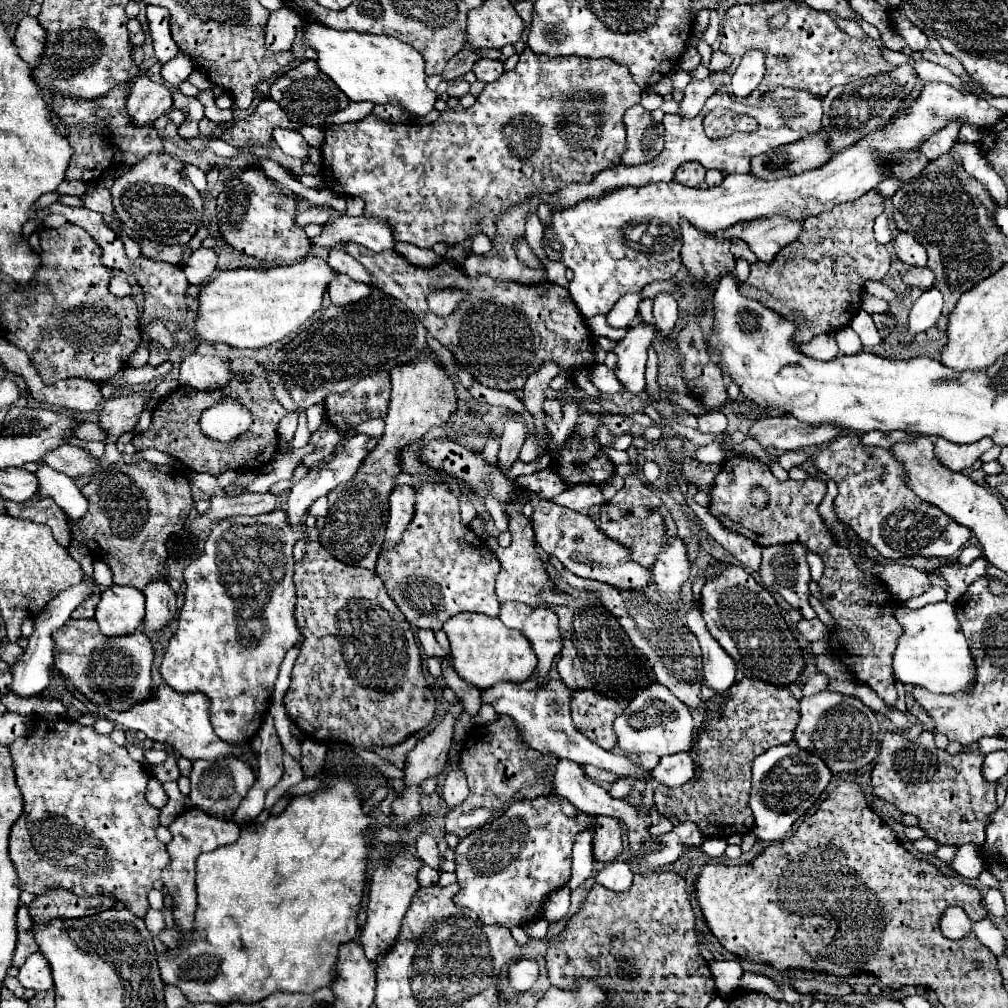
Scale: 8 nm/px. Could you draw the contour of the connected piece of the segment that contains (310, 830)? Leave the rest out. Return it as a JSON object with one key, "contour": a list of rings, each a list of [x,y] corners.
{"contour":[[[330,782],[328,790],[308,794],[308,796],[294,796],[288,804],[288,808],[280,816],[270,816],[262,828],[260,824],[248,824],[242,828],[240,838],[230,846],[220,846],[214,852],[200,854],[196,862],[196,884],[198,884],[198,908],[194,918],[194,928],[190,932],[184,932],[180,938],[180,944],[176,948],[166,948],[166,952],[158,954],[158,966],[164,984],[176,986],[182,990],[182,994],[192,1002],[214,1002],[220,1006],[242,1002],[242,1004],[256,1004],[262,1002],[266,996],[274,992],[302,992],[302,994],[314,994],[320,988],[330,988],[336,980],[336,960],[338,950],[342,944],[352,942],[358,934],[356,924],[356,910],[364,898],[366,888],[366,868],[368,868],[368,850],[370,840],[366,838],[366,814],[362,812],[362,800],[360,790],[356,784],[346,782]]]}

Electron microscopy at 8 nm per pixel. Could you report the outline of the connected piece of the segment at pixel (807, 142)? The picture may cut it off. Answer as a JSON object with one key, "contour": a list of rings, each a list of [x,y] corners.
{"contour":[[[818,132],[810,134],[804,140],[786,144],[782,148],[772,148],[762,156],[754,156],[750,162],[750,174],[760,180],[772,180],[780,176],[798,176],[802,172],[814,170],[826,164],[828,152],[828,134]]]}

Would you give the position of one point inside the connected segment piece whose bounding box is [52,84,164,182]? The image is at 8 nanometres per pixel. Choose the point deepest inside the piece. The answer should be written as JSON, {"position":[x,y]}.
{"position":[102,136]}

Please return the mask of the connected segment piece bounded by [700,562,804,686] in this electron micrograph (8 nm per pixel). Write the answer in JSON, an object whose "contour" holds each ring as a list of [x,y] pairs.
{"contour":[[[730,562],[716,564],[718,574],[708,578],[700,596],[700,612],[706,620],[708,632],[734,658],[738,666],[746,668],[748,676],[778,686],[796,682],[804,666],[802,648],[792,636],[772,594],[760,586],[744,568]]]}

